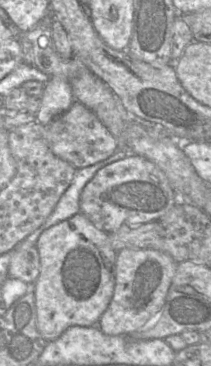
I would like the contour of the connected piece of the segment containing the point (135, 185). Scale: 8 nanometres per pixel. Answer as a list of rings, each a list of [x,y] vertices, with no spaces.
[[[128,154],[97,171],[80,195],[80,212],[106,233],[158,221],[175,204],[175,192],[164,173],[150,160]]]

